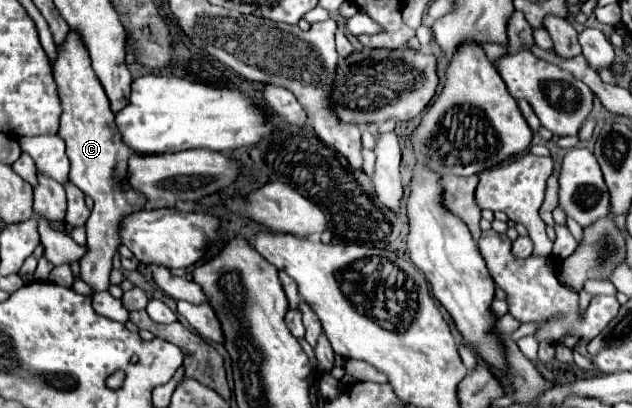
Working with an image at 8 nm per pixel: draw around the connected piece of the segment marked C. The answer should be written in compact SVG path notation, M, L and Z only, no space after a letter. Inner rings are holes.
M69 30L69 38L65 46L57 46L57 58L53 62L53 76L59 88L59 98L63 106L59 136L67 144L67 156L71 160L71 182L81 188L87 196L93 198L95 206L87 220L87 254L79 260L81 280L93 286L95 292L107 290L111 258L117 252L119 242L119 224L121 220L139 210L145 202L141 194L133 190L125 190L127 176L127 160L133 154L121 142L121 136L115 126L115 114L109 110L109 100L105 98L105 90L101 90L101 82L93 74L89 66L89 54L85 54L85 46L81 46L81 38Z

